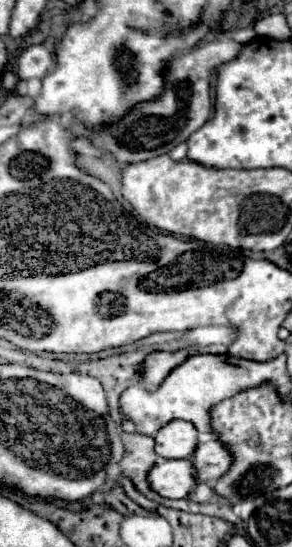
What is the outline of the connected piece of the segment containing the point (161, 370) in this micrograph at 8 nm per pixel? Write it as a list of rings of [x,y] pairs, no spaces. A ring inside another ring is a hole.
[[[206,345],[206,347],[186,347],[186,349],[178,349],[178,351],[154,351],[148,353],[138,369],[138,375],[142,377],[142,385],[146,391],[156,391],[160,387],[160,383],[164,381],[164,377],[176,367],[180,365],[188,355],[194,353],[220,353],[226,355],[228,353],[228,345]]]

